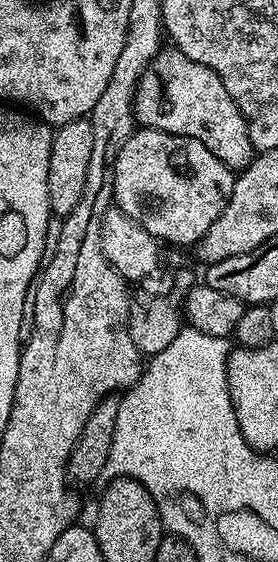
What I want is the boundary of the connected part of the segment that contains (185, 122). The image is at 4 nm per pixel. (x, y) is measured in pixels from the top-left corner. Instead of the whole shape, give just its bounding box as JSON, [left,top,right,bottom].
[133,46,257,174]

